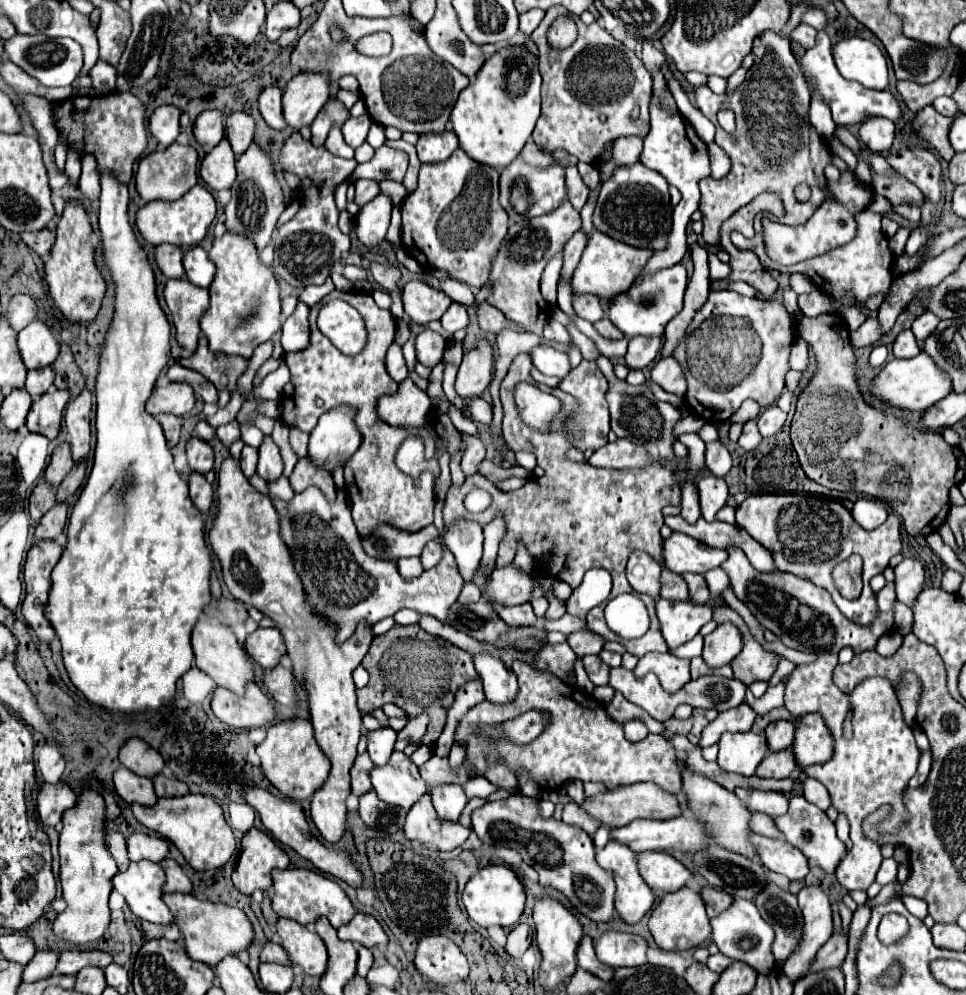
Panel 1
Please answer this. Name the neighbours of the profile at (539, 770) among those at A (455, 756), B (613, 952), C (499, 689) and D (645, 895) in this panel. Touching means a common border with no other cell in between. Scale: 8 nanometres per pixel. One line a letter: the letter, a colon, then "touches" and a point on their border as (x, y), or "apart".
A: touches (464, 748)
B: apart
C: touches (515, 696)
D: apart

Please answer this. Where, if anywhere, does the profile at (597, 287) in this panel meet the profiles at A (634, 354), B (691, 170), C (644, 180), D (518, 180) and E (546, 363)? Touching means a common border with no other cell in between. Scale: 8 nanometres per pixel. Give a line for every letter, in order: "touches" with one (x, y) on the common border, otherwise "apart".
A: apart
B: touches (644, 265)
C: touches (622, 241)
D: apart
E: apart

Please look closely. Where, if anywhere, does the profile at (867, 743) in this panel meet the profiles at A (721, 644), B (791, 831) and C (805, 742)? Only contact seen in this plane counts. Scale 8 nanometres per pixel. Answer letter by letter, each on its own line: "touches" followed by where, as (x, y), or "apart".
A: apart
B: touches (840, 862)
C: touches (831, 737)

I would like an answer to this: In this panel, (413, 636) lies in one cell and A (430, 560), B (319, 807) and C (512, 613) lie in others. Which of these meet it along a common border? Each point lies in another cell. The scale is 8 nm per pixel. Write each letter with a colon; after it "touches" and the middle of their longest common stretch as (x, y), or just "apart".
A: apart
B: touches (357, 702)
C: apart

